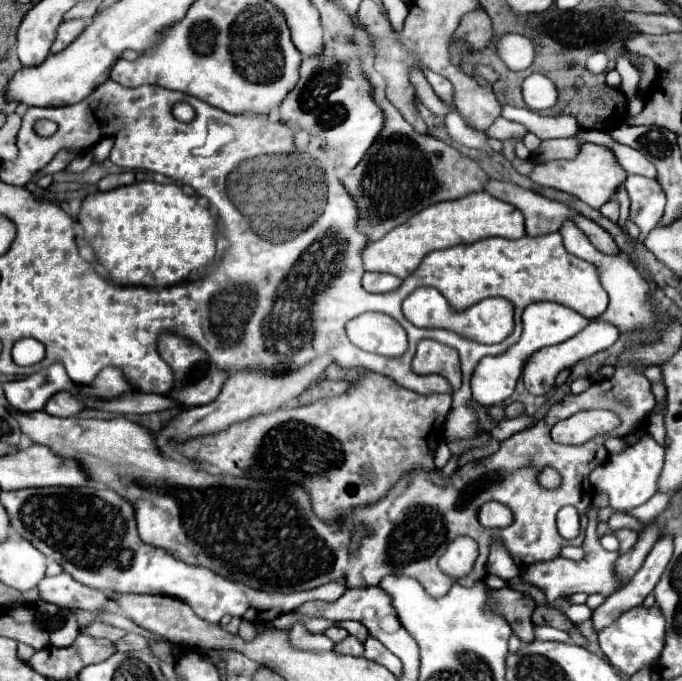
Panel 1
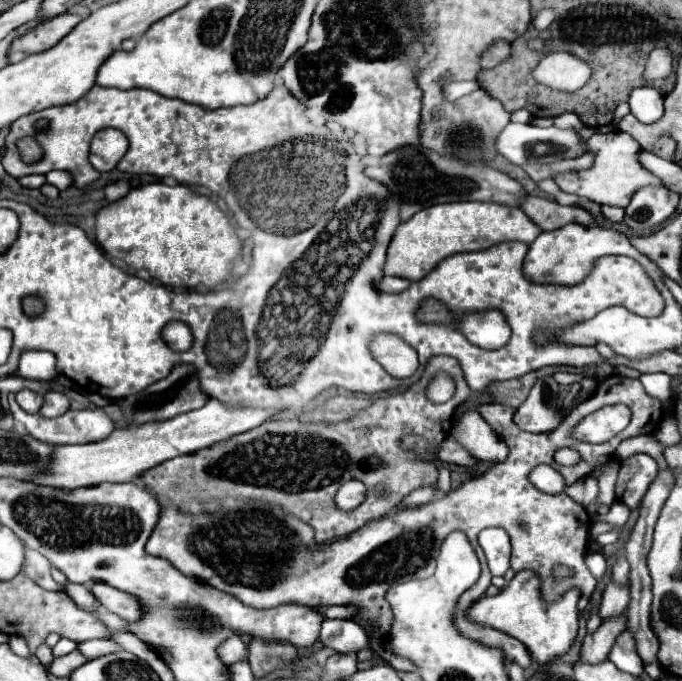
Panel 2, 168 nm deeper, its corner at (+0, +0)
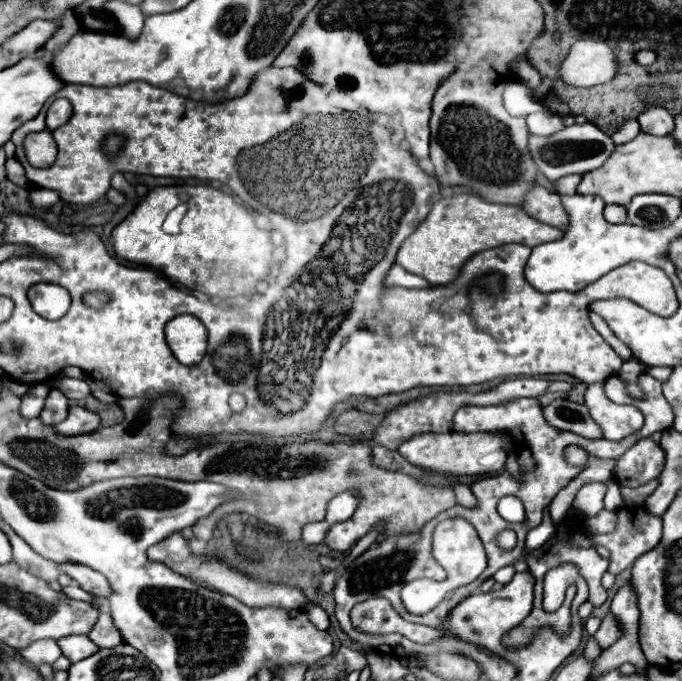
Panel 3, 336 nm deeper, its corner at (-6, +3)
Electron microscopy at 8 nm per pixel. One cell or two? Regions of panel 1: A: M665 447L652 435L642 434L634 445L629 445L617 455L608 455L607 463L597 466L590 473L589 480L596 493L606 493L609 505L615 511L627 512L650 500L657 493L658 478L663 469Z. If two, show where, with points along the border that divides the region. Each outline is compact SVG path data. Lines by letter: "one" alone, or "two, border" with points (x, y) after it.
A: one

